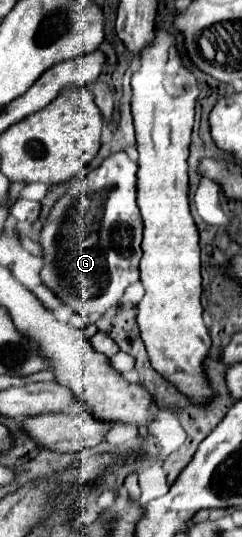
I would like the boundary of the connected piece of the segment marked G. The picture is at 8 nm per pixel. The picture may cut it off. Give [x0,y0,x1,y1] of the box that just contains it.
[40,152,142,316]

